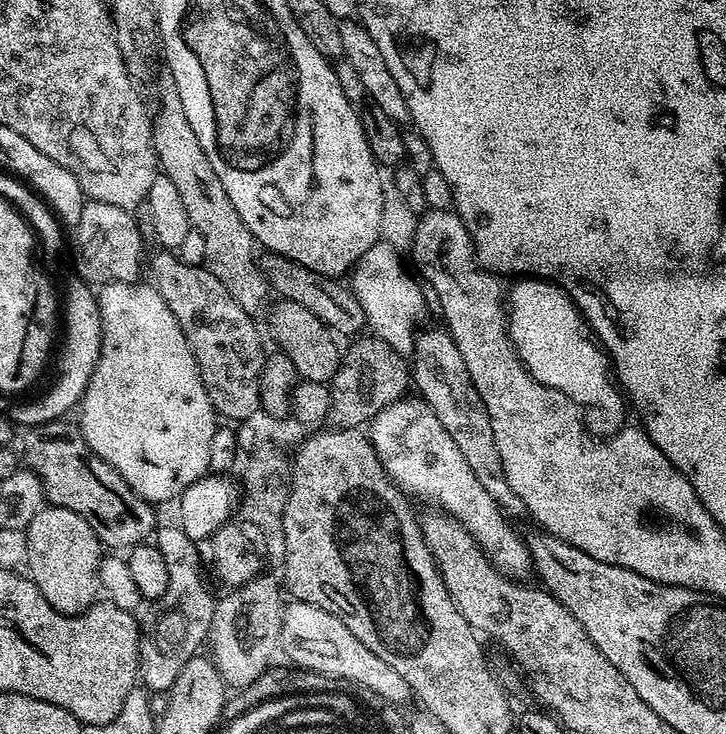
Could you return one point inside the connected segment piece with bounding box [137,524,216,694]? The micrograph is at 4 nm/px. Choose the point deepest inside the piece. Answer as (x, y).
(175, 628)

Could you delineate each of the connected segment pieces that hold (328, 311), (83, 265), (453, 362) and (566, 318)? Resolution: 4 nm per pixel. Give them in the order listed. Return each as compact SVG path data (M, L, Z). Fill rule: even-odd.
M268 254L265 257L265 260L264 257L262 260L262 271L268 279L269 289L279 299L298 302L298 306L306 306L306 310L310 310L310 314L317 316L323 324L332 329L337 337L352 338L365 331L362 302L354 298L352 289L347 283L330 276L323 276L321 272L310 270L285 256Z
M85 199L82 218L78 218L74 232L76 232L74 272L85 283L91 286L118 282L135 284L141 279L146 241L142 238L140 227L136 225L135 215L129 209L110 206L110 202ZM140 263L142 263L141 268Z
M442 328L419 331L416 335L410 366L415 389L416 386L418 388L417 393L434 410L438 422L441 422L442 426L449 431L450 438L454 439L458 450L465 455L466 462L469 463L481 485L494 498L506 516L523 517L526 514L525 503L506 480L497 443L494 442L490 416L486 412L485 403L478 395L478 390L470 380L466 364L462 361L462 354L459 353L452 336Z
M525 277L515 282L506 302L508 336L528 373L539 384L566 394L581 408L594 408L586 418L595 431L612 427L624 398L615 384L607 352L591 336L580 309L552 281Z

